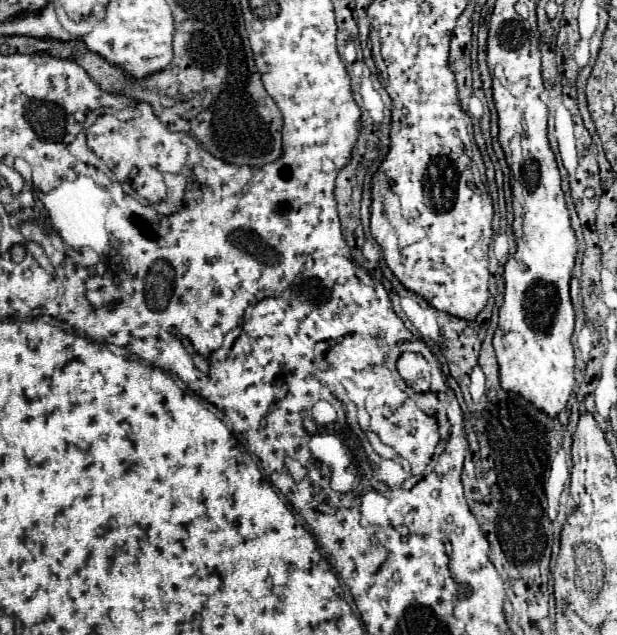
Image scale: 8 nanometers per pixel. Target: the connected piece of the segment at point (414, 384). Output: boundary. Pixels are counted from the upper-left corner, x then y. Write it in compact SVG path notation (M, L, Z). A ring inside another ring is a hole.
M404 352L396 362L400 378L414 390L414 392L428 392L430 390L430 364L424 356Z

